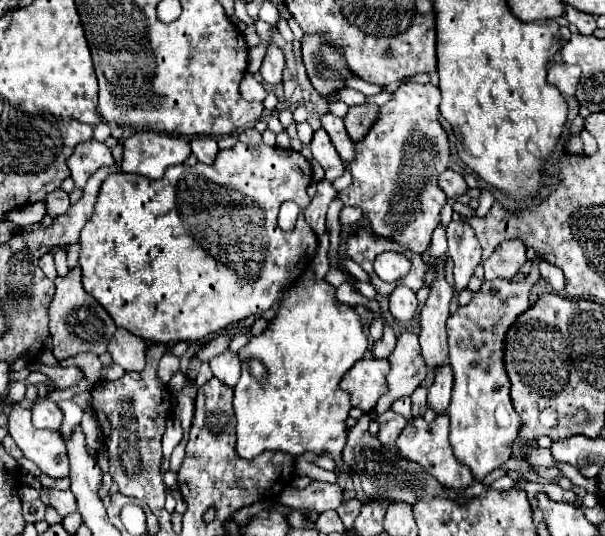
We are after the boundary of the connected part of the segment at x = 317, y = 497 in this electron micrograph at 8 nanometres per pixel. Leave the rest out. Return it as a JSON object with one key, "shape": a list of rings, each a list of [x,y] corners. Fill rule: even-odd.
{"shape":[[[314,480],[310,482],[304,490],[288,486],[280,494],[280,502],[294,508],[294,510],[316,510],[316,512],[326,512],[326,510],[336,510],[342,504],[342,488],[334,482],[320,482]]]}

